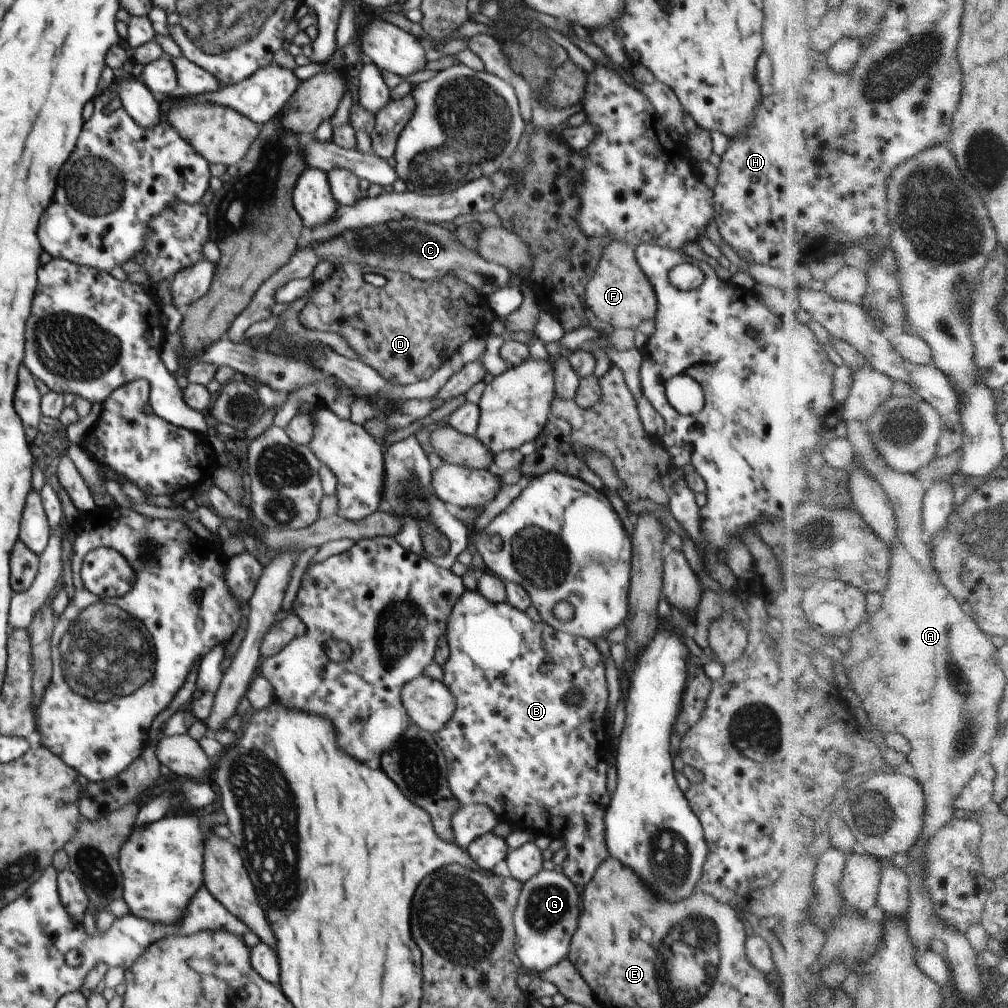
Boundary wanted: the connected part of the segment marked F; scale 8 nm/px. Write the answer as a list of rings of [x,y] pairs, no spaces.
[[[624,241],[611,242],[603,252],[593,277],[585,288],[585,304],[606,325],[614,329],[633,328],[655,318],[658,308],[651,282],[638,266],[635,247]]]

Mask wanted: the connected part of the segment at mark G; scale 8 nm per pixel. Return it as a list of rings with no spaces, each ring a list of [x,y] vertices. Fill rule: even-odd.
[[[542,869],[536,876],[527,880],[521,888],[519,899],[514,911],[515,951],[521,964],[536,974],[543,973],[556,966],[570,952],[570,943],[578,928],[581,913],[581,895],[578,887],[564,874],[554,870]]]

